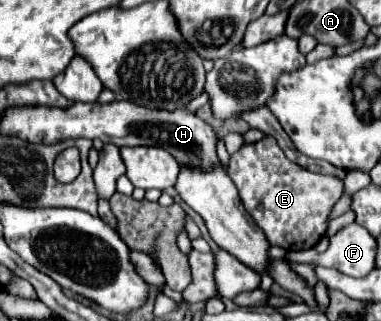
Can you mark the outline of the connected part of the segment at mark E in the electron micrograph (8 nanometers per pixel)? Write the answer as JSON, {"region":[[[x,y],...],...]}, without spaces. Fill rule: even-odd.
{"region":[[[263,137],[257,143],[243,145],[229,159],[227,175],[239,189],[239,197],[263,229],[271,245],[287,251],[311,249],[327,231],[327,221],[333,205],[343,195],[343,181],[331,175],[311,173],[301,165],[289,161],[273,137]]]}

